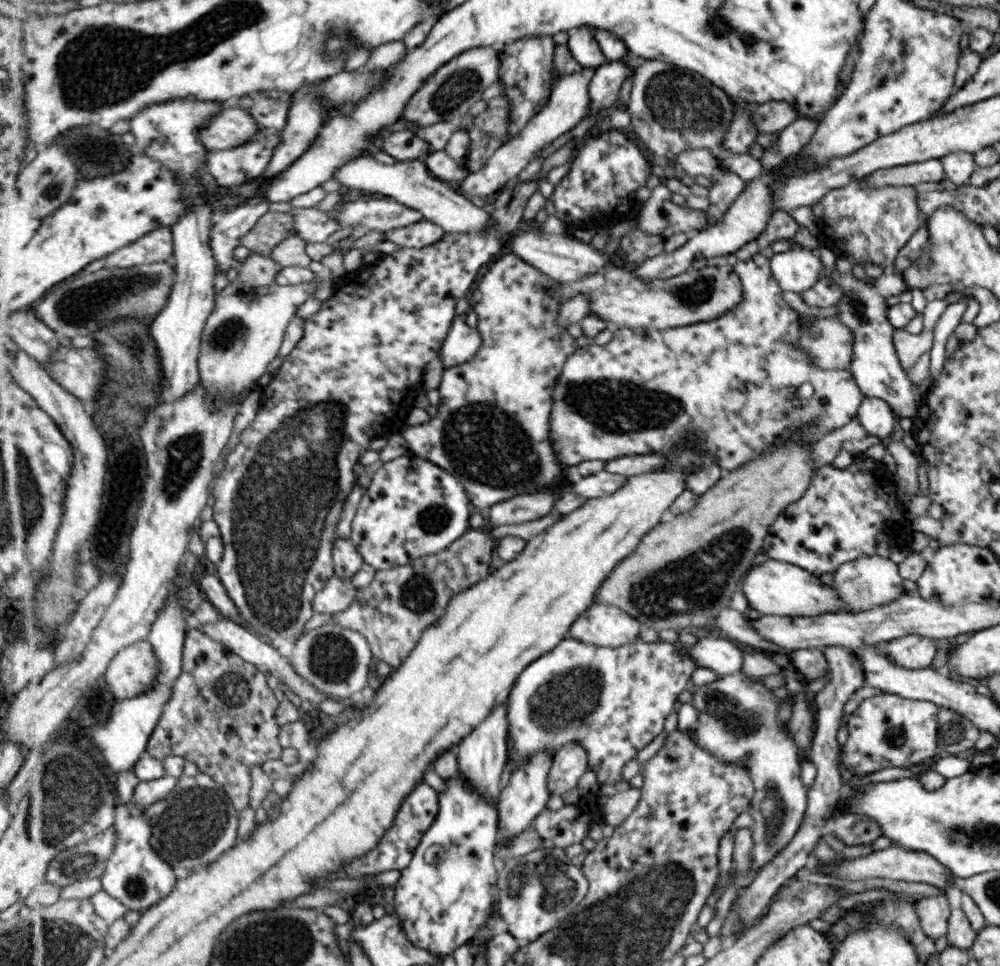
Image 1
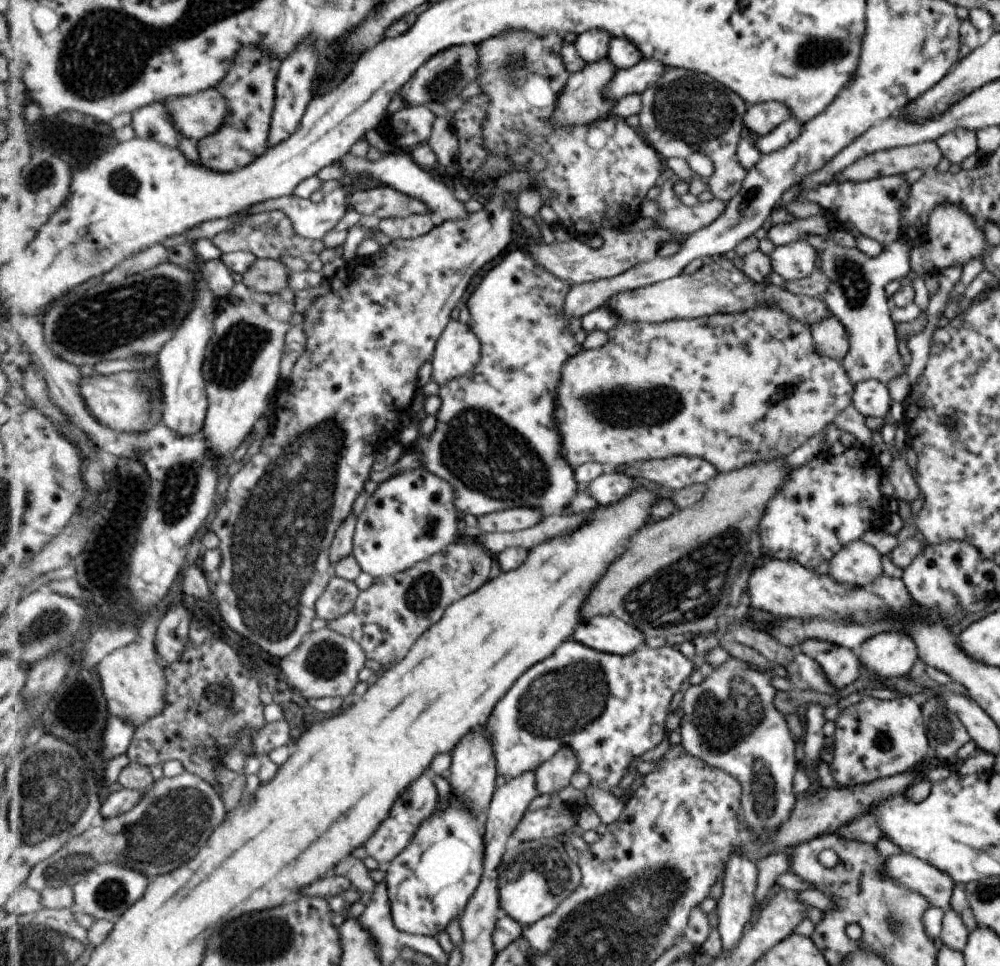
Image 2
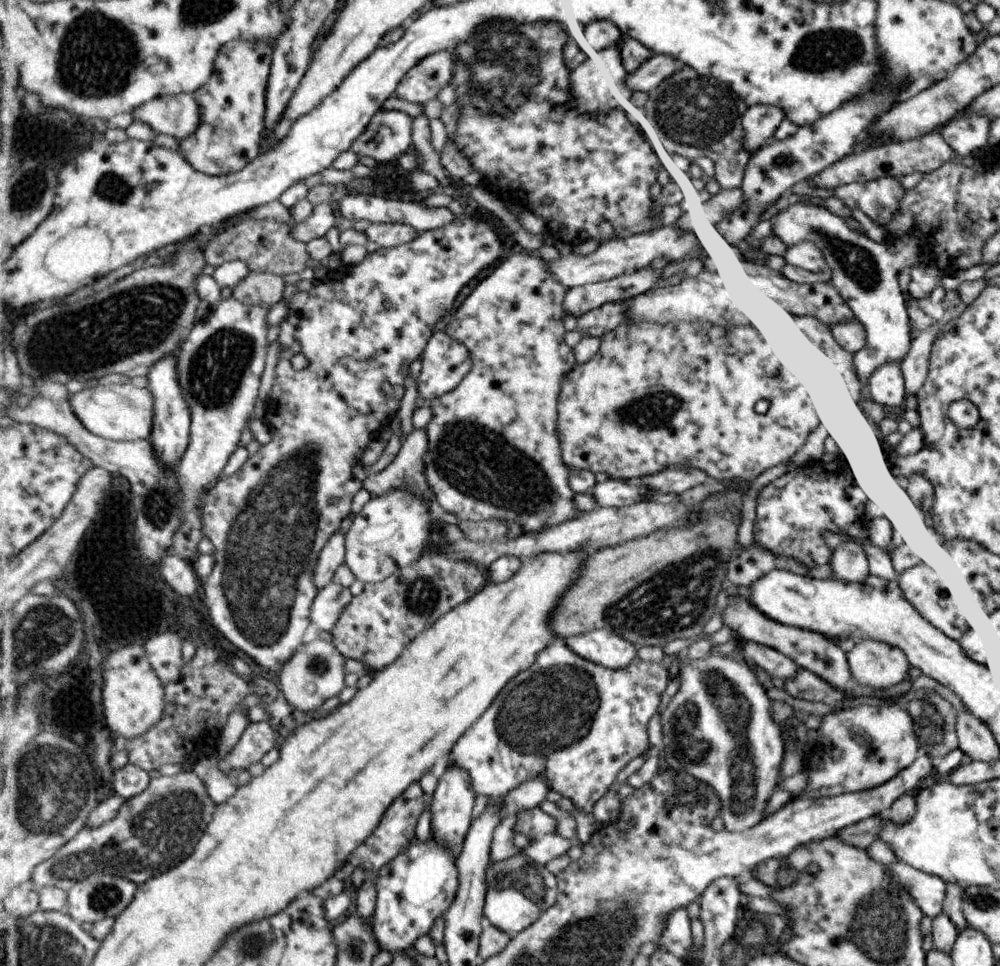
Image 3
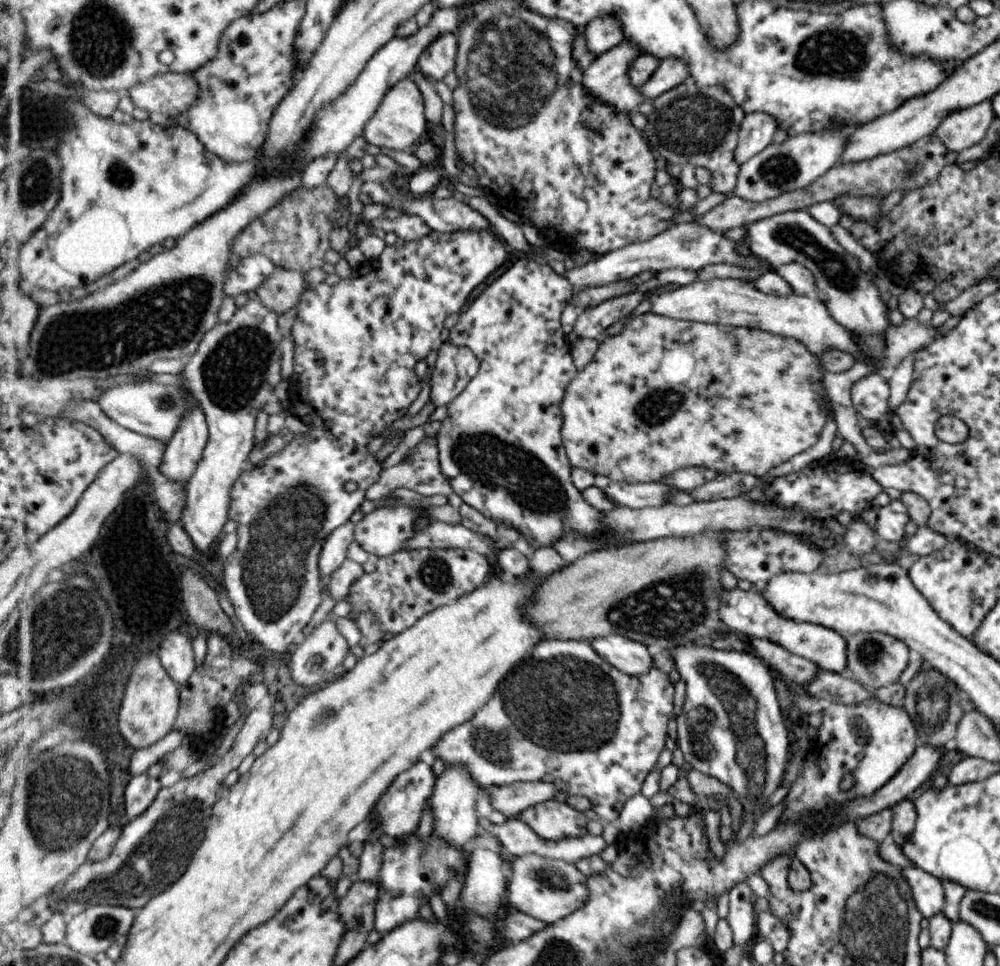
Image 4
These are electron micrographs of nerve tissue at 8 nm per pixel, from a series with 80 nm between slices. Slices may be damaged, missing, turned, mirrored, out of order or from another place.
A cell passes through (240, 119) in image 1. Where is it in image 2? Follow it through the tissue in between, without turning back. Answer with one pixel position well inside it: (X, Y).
(199, 116)

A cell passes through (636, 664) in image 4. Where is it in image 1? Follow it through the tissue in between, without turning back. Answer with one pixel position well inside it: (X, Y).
(605, 626)

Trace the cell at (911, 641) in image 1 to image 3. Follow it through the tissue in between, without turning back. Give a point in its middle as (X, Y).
(871, 663)

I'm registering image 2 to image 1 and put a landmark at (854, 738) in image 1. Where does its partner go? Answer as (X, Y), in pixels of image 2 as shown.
(842, 740)

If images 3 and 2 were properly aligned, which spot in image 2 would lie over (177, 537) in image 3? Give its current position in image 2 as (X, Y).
(188, 530)

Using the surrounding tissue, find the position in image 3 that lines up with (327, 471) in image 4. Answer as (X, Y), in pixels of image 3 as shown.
(310, 483)

